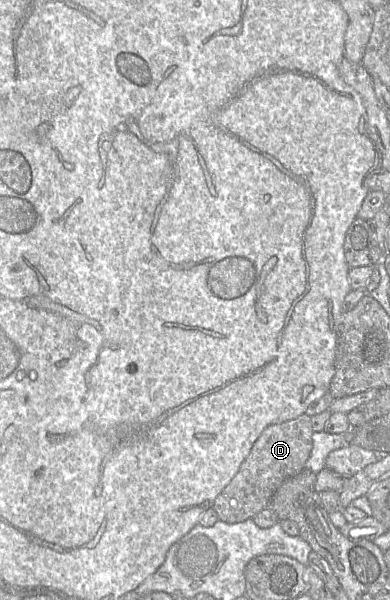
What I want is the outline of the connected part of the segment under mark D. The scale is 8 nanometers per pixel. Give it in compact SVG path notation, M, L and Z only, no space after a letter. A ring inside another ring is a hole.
M307 414L266 427L238 473L215 499L212 508L219 519L229 524L240 523L268 508L282 483L306 468L313 448L313 433L311 417Z

